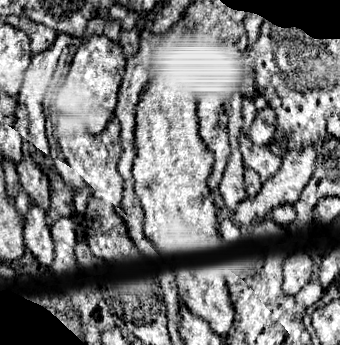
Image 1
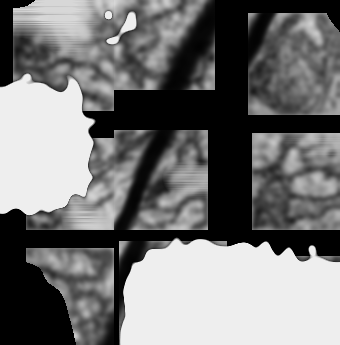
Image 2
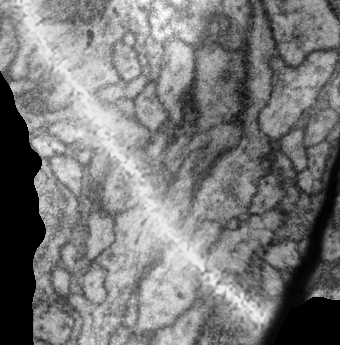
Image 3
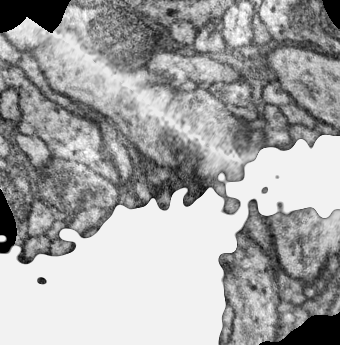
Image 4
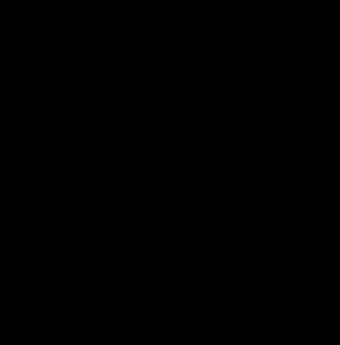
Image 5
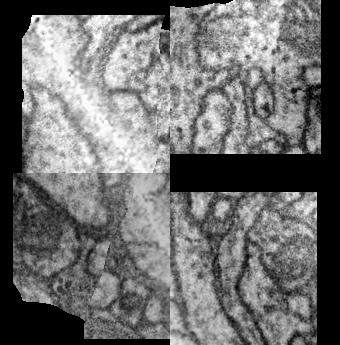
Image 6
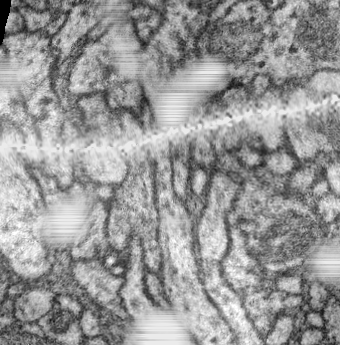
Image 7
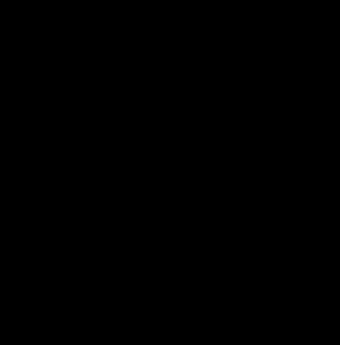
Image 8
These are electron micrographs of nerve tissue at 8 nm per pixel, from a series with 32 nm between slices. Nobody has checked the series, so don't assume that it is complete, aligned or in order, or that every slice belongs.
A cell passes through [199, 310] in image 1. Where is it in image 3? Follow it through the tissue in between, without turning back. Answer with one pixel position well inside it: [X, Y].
[168, 290]

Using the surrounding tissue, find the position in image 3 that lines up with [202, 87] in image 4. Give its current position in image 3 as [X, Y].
[247, 215]

